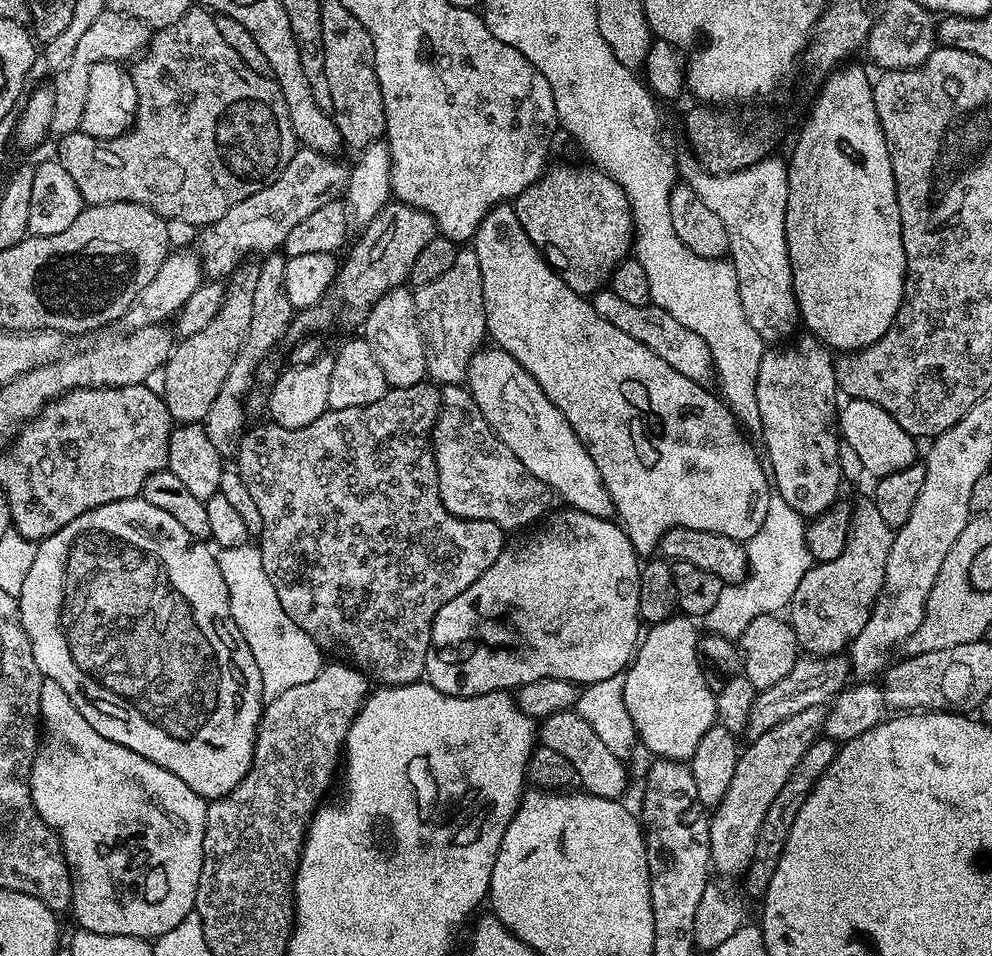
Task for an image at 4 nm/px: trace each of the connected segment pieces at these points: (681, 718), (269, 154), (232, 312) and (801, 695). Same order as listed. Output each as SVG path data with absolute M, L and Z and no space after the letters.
M683 614L671 616L660 624L653 624L643 633L632 663L623 673L625 709L637 732L637 737L655 757L687 761L698 747L698 742L717 723L716 692L706 675L700 654L696 651L698 631L691 619Z
M203 6L189 7L188 12L182 14L182 18L178 18L178 22L153 31L146 51L131 65L130 71L134 78L134 86L138 90L138 106L136 107L136 120L124 135L113 140L99 140L79 131L59 137L60 165L66 170L66 174L70 174L70 178L74 178L74 186L78 186L78 194L82 194L85 205L134 202L154 210L165 220L182 218L197 226L207 226L218 222L218 218L222 218L222 214L226 214L230 206L238 206L238 202L250 198L250 194L258 194L258 190L262 190L268 184L273 184L280 177L282 169L290 162L290 158L296 153L298 141L290 126L290 113L286 110L282 90L271 76L254 74L254 70L250 70L250 66L246 66L246 62L242 62L242 58L234 54L234 49L226 43L226 38L222 38L221 32L218 31L216 16Z
M259 263L239 264L227 277L224 300L218 314L214 314L214 318L210 318L209 324L198 330L198 334L183 337L168 355L163 366L166 382L162 395L166 410L170 410L176 424L199 424L206 418L210 406L214 406L214 398L218 398L218 390L222 390L222 382L226 382L226 374L230 374L230 366L234 366L234 358L250 330L250 309L259 273Z
M808 654L799 657L785 678L757 693L745 724L745 735L749 735L749 739L756 739L794 714L800 714L806 709L823 707L844 689L851 674L849 659L840 654L818 657Z

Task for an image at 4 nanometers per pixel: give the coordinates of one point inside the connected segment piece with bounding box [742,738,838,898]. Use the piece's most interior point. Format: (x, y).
(775, 831)

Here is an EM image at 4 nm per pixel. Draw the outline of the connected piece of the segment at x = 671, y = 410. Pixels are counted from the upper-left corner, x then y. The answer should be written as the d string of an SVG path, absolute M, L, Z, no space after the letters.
M511 203L497 204L482 218L474 237L474 247L478 254L478 266L482 270L482 298L488 327L487 335L491 343L509 352L532 375L534 382L542 386L546 398L550 398L550 402L554 402L554 406L562 410L574 434L579 438L580 445L587 452L591 467L596 467L593 468L595 475L599 476L600 483L606 486L615 515L625 534L630 538L637 556L651 557L659 549L662 534L678 526L686 526L690 530L726 534L741 542L746 542L754 534L758 534L758 530L762 530L762 522L766 522L766 506L773 491L770 487L770 477L762 474L761 457L756 456L751 442L747 440L749 437L742 431L731 407L715 391L707 392L709 389L705 385L695 384L690 378L686 378L686 374L678 374L678 370L674 370L670 362L658 358L658 354L654 354L650 346L642 346L638 338L630 338L630 334L617 330L610 322L606 322L606 318L601 318L598 310L594 310L591 299L579 296L577 292L570 290L570 286L566 286L566 282L562 282L560 275L548 265L544 255L534 246L534 242L530 242L526 230L522 230L518 222L518 214Z

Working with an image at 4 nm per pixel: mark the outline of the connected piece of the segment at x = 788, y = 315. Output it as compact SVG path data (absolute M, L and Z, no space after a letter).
M685 154L678 160L678 176L726 226L728 256L738 278L742 310L746 310L750 326L758 330L765 345L787 341L793 335L792 323L797 323L800 315L792 289L790 254L786 250L787 163L769 154L748 168L716 176L702 168L695 156Z

